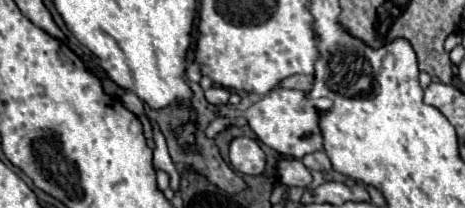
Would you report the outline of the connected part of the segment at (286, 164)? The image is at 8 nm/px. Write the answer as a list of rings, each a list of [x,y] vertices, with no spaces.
[[[279,159],[275,163],[275,173],[287,187],[307,187],[311,183],[311,173],[301,159]]]

